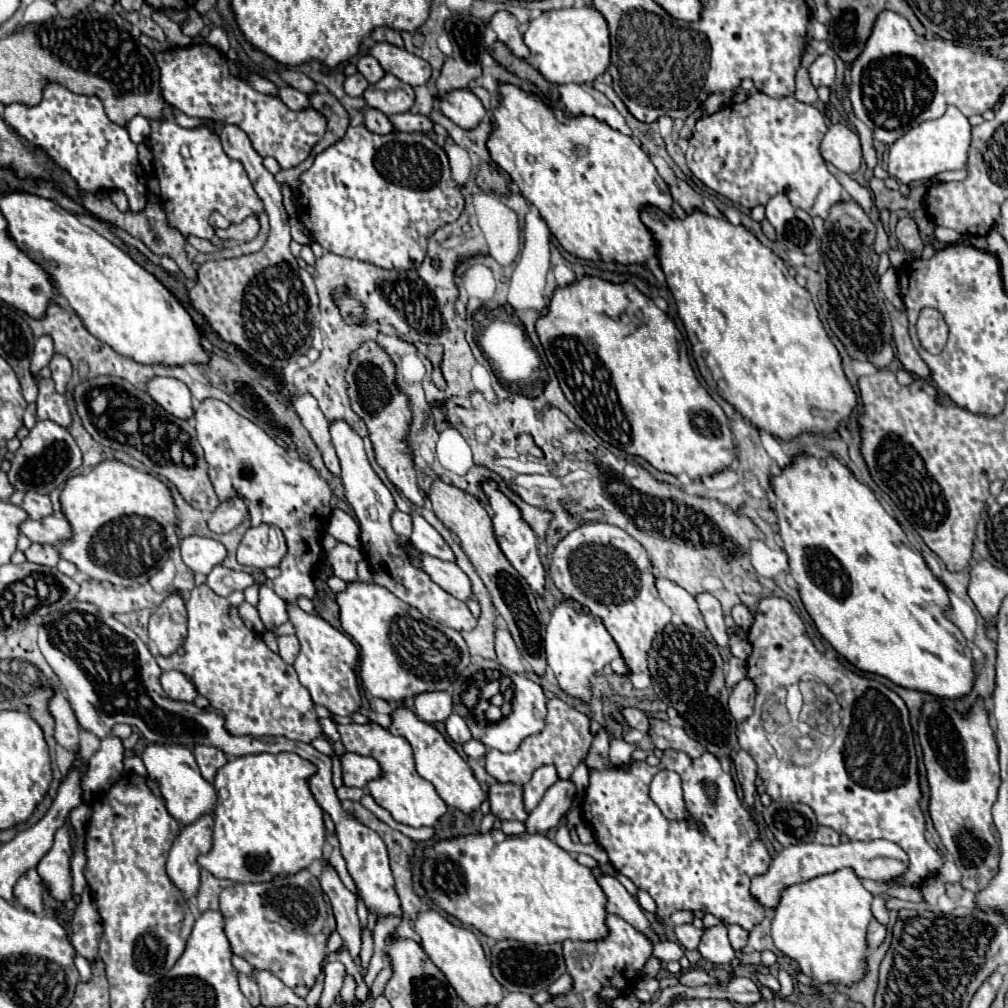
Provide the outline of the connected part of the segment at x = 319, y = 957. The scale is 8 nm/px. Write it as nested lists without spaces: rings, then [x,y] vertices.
[[[299,871],[287,877],[275,877],[267,883],[233,883],[221,893],[221,913],[225,915],[225,933],[235,955],[243,957],[253,969],[269,971],[279,977],[289,989],[305,985],[311,989],[321,973],[321,961],[325,959],[327,939],[335,931],[335,915],[329,905],[329,897],[323,893],[319,879],[309,871]]]

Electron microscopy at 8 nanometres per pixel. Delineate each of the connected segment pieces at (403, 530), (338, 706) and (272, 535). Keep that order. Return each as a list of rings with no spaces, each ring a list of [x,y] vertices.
[[[395,511],[395,513],[393,513],[393,517],[391,517],[391,523],[393,523],[395,533],[399,533],[399,535],[401,535],[401,537],[405,537],[405,539],[409,539],[409,537],[411,537],[413,521],[411,521],[411,515],[409,515],[409,513]]]
[[[297,603],[287,605],[291,623],[297,629],[297,639],[301,641],[301,653],[293,663],[299,681],[309,689],[317,705],[327,707],[333,715],[353,715],[361,709],[361,693],[357,683],[357,663],[359,651],[355,643],[341,631],[337,631],[323,617],[313,617],[305,613]]]
[[[249,527],[237,549],[237,561],[259,569],[277,567],[287,551],[285,537],[277,527]]]

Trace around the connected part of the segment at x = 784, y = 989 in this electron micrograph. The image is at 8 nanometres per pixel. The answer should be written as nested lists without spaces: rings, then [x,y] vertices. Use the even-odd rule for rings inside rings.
[[[779,971],[779,975],[777,975],[777,979],[779,979],[779,983],[781,983],[781,995],[783,997],[789,997],[789,995],[793,995],[793,979],[791,979],[791,975],[787,973],[787,971]]]

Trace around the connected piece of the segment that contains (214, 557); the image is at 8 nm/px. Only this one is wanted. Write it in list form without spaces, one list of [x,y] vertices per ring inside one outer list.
[[[193,535],[183,539],[181,555],[189,569],[193,569],[195,573],[207,575],[215,565],[223,563],[223,559],[227,557],[227,549],[215,539]]]

